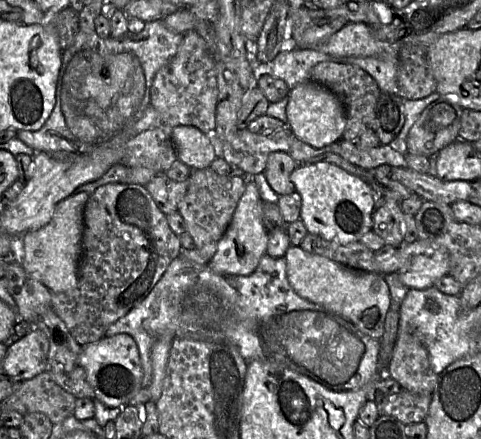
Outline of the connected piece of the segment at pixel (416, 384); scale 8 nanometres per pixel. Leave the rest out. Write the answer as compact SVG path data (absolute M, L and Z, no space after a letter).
M398 332L386 376L397 381L401 389L430 395L439 375L433 371L422 342L411 333Z

